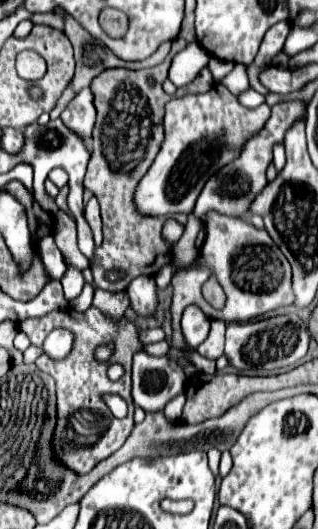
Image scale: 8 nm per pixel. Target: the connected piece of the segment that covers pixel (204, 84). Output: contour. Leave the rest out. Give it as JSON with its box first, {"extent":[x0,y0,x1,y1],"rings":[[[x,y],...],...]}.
{"extent":[176,68,214,96],"rings":[[[204,68],[204,70],[202,70],[198,76],[196,76],[196,80],[194,80],[194,82],[190,82],[190,84],[188,84],[188,86],[184,86],[184,88],[178,88],[178,90],[176,90],[176,96],[208,92],[208,90],[212,88],[212,84],[214,84],[212,74],[210,74],[210,70],[208,70],[208,68]]]}

